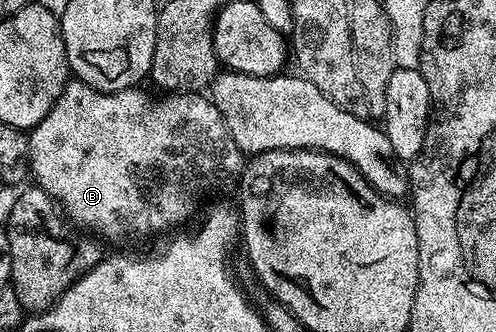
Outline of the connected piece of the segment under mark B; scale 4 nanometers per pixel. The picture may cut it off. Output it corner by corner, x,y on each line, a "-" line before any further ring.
69,79
68,85
65,86
60,97
54,102
50,114
46,114
46,118
42,118
42,122
38,122
38,126
34,126
28,132
32,176
35,183
42,190
46,190
46,194
50,194
56,199
57,204
60,205
73,225
84,230
101,228
104,231
105,237
103,236
103,239
105,241
128,240
131,236
157,235
156,237
159,237
161,234
171,233
173,230
187,225
184,223
196,211
199,213
209,203
207,200
211,196
218,195
232,179
233,183
241,175
246,163
245,153
241,152
234,142
222,114
218,114
218,106
214,106
207,95
194,92
173,92
171,94
156,94
160,96
152,97
150,93
143,92
142,89
143,87
137,86
135,88
124,88
121,92
99,92
96,88
92,88
89,84
84,84
78,79

